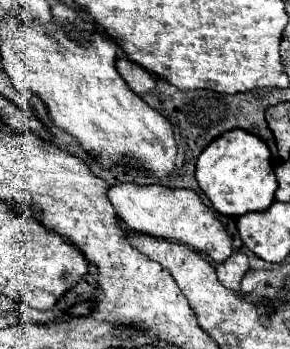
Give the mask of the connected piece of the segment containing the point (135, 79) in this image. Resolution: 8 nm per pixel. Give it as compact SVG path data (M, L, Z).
M125 57L117 59L117 71L137 95L145 95L145 93L151 93L155 89L153 75L147 73L141 65L137 65Z

